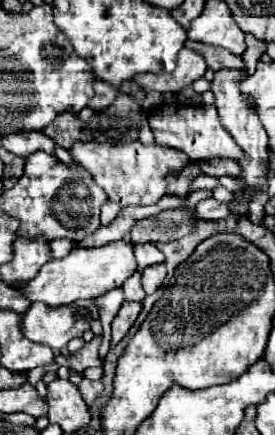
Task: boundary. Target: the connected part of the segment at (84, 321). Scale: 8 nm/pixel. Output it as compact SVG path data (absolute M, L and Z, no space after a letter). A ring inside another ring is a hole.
M78 301L62 307L48 307L46 303L32 303L22 317L22 333L34 343L62 349L70 339L82 337L90 329L90 321L98 319L94 301Z

